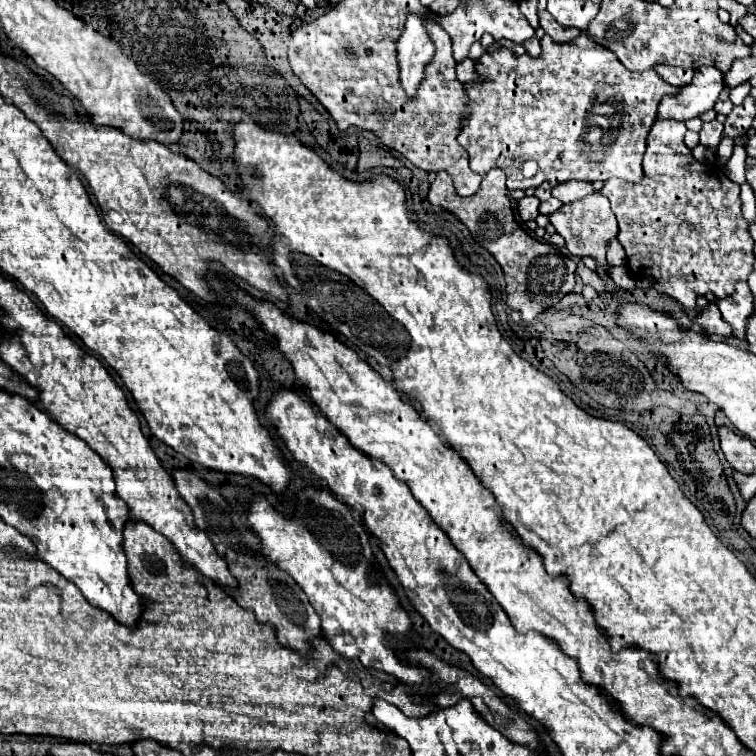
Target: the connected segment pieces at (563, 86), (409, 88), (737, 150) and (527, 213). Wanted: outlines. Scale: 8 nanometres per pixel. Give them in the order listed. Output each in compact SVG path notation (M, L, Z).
M581 31L581 35L577 39L573 39L571 43L555 43L549 35L545 35L541 39L541 47L543 47L541 57L529 57L527 53L521 55L521 57L515 57L507 49L497 49L495 53L483 53L479 57L479 61L475 61L477 81L465 83L465 93L467 93L469 103L467 103L467 115L463 117L463 123L461 123L461 129L459 129L459 135L457 135L457 141L461 143L461 147L469 153L471 169L479 175L485 175L493 167L503 169L505 175L507 175L507 189L509 191L539 187L545 181L551 187L557 187L559 183L573 181L573 179L575 181L589 181L589 183L607 181L611 177L619 177L619 179L625 179L625 181L639 181L643 177L641 159L643 159L643 153L645 153L645 139L647 139L649 129L653 125L653 117L657 115L657 105L659 105L663 95L675 93L677 89L671 87L669 83L665 83L661 77L657 77L657 73L653 73L651 69L643 71L643 73L633 73L633 71L625 69L611 49L595 43L585 31Z
M409 15L397 45L401 83L409 97L415 95L415 89L423 79L423 67L429 63L431 57L433 57L433 43L429 41L423 23L419 21L419 17Z
M745 133L740 134L734 141L734 149L731 158L726 164L726 175L731 181L742 185L745 181L745 159L747 153L743 147L743 139L747 138Z
M535 195L523 197L523 199L519 201L519 217L521 217L523 221L537 219L537 217L539 217L539 203L541 203L541 201L539 201Z

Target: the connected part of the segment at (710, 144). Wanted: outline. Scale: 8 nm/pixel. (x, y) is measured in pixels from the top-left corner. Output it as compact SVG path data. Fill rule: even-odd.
M719 121L703 123L703 129L699 131L699 143L701 143L703 147L717 151L721 139L723 139L723 125L721 125Z

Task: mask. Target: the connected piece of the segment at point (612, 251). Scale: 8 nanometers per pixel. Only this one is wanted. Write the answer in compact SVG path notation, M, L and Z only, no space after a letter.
M617 239L609 241L609 247L607 247L607 261L611 265L625 265L625 251L621 247L621 243Z

